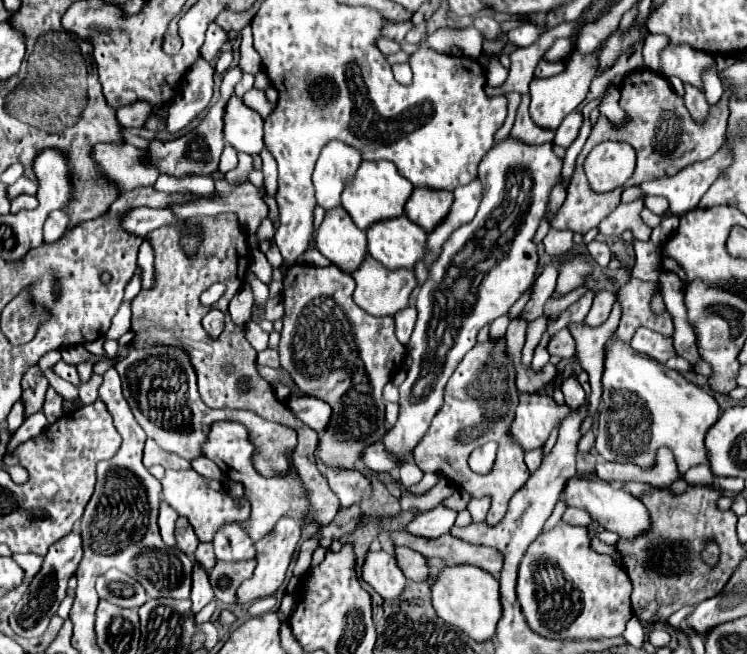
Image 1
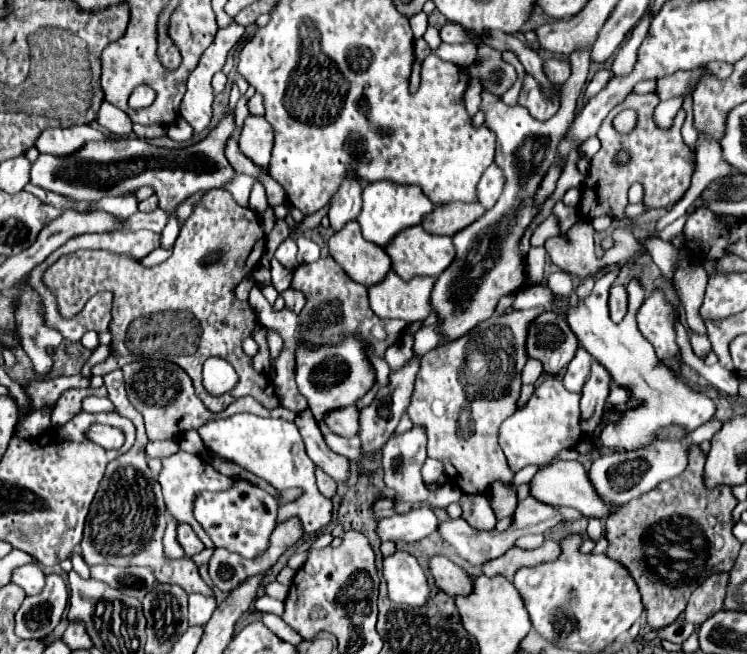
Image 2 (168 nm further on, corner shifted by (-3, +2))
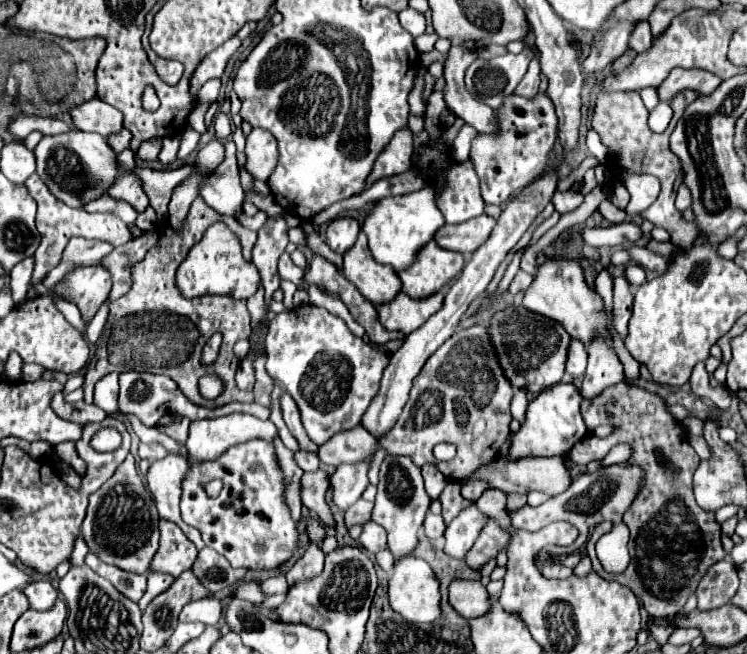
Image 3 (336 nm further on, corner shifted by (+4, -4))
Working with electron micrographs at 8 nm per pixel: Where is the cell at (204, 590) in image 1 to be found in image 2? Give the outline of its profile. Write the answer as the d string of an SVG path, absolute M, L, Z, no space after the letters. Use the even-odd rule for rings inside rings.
M192 593L188 597L188 619L190 625L206 625L216 609L216 597L206 597L202 593Z

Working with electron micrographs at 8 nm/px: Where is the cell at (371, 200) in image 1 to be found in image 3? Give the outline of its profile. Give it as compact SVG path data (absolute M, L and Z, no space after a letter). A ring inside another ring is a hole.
M423 187L421 191L413 191L407 195L379 199L363 223L363 233L369 237L369 249L375 261L387 263L393 269L403 271L417 259L421 247L425 247L425 243L429 243L435 237L437 229L443 225L445 217L435 205L433 189Z

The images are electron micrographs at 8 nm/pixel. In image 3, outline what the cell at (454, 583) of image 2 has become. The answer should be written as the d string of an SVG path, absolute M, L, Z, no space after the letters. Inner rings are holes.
M455 579L449 585L449 601L465 619L477 619L489 611L489 593L481 581Z

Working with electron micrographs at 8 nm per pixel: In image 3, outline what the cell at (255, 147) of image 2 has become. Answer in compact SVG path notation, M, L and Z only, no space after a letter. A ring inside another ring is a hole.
M253 129L247 137L245 155L247 171L259 181L267 181L277 167L277 139L265 129Z

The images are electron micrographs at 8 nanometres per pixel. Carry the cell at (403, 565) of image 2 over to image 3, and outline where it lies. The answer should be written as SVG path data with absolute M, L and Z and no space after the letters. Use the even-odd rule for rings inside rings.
M413 555L395 561L393 573L389 579L389 601L397 613L401 613L407 621L413 621L413 623L433 623L441 617L439 581L433 569L427 565L427 561L417 559Z

